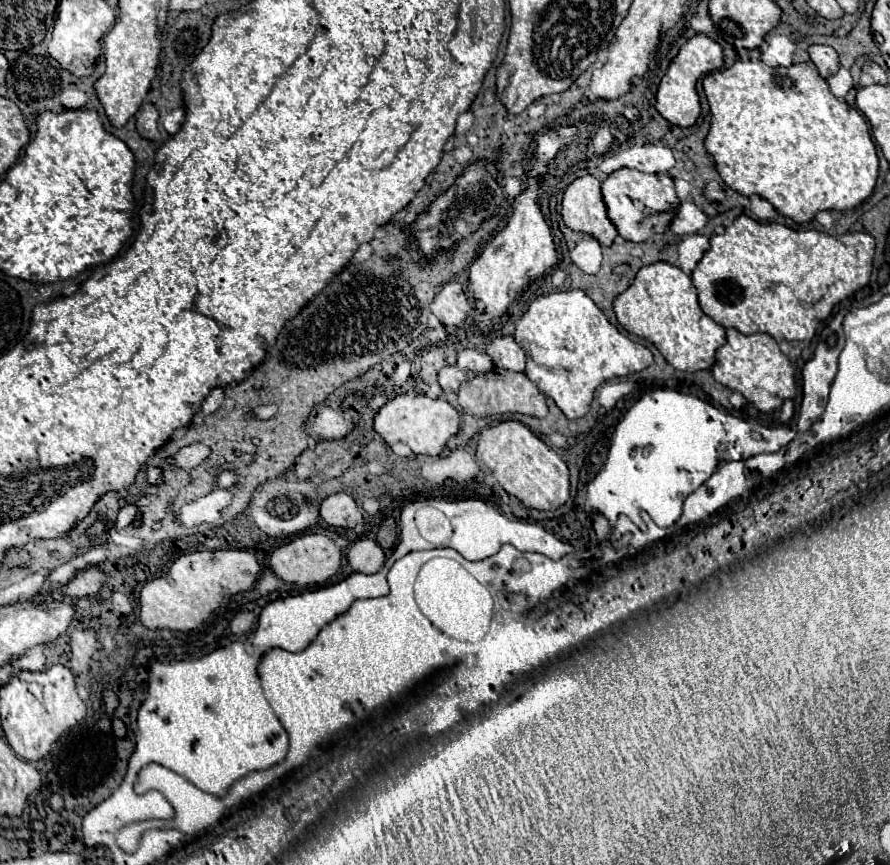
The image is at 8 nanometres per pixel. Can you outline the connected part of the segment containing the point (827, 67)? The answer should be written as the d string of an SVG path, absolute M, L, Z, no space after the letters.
M811 45L809 47L809 57L815 63L819 75L823 79L829 79L839 71L839 55L833 47L827 45Z

